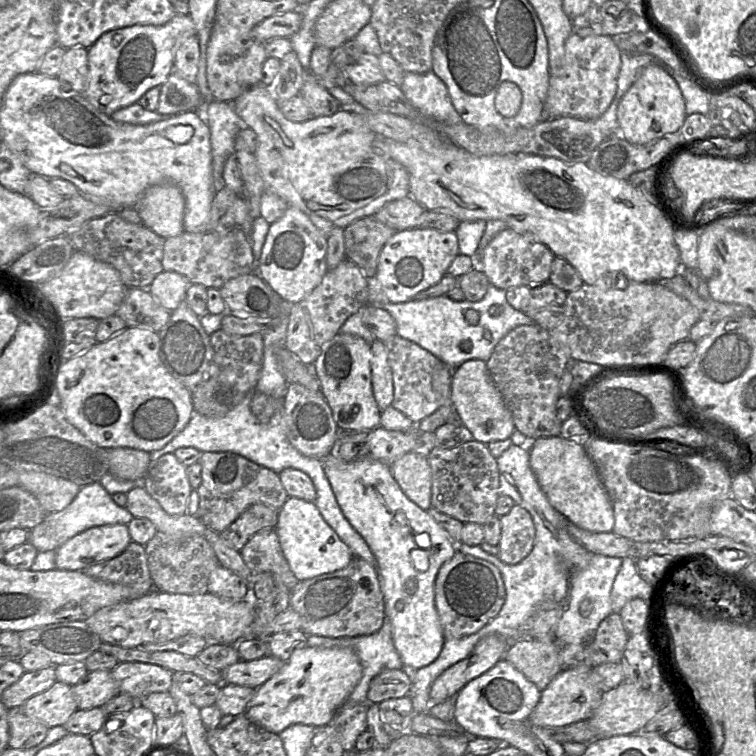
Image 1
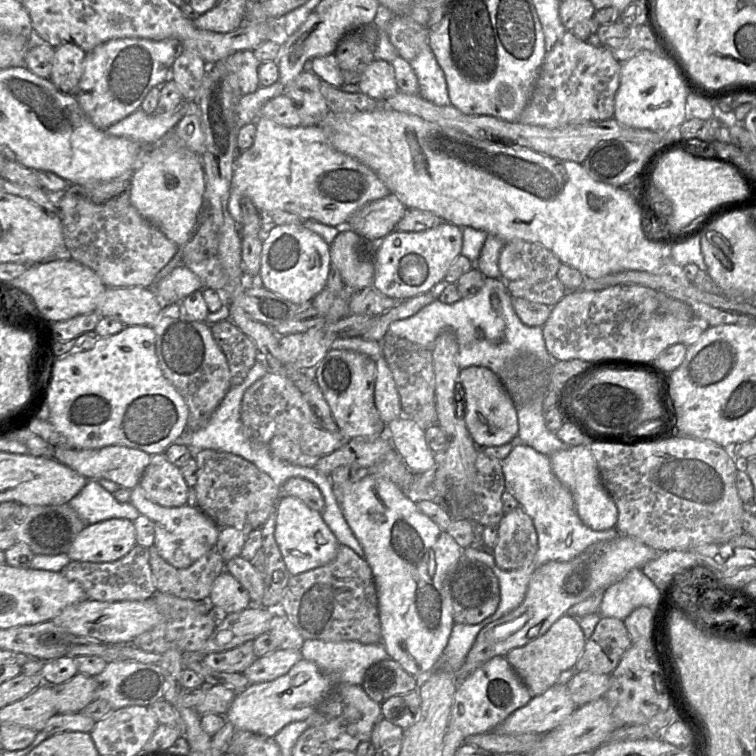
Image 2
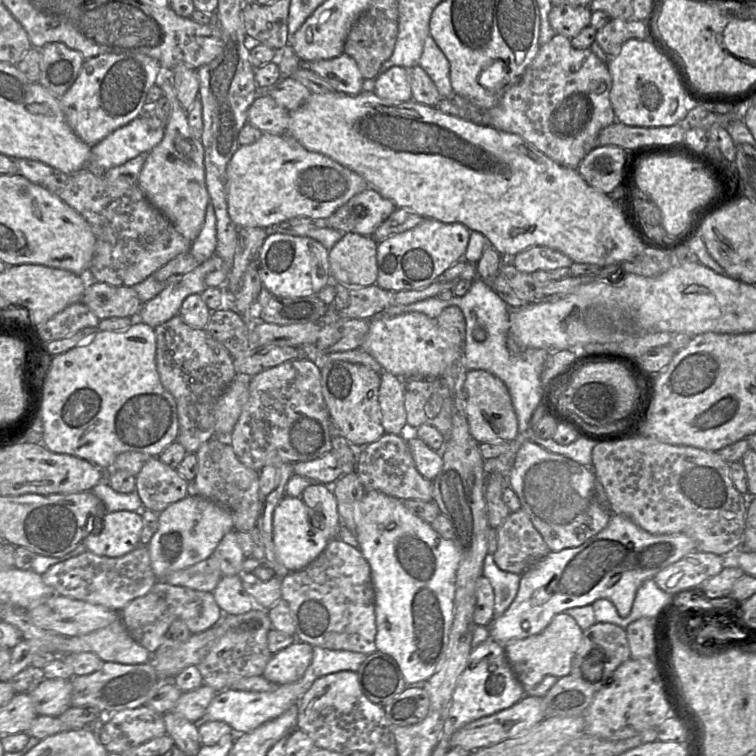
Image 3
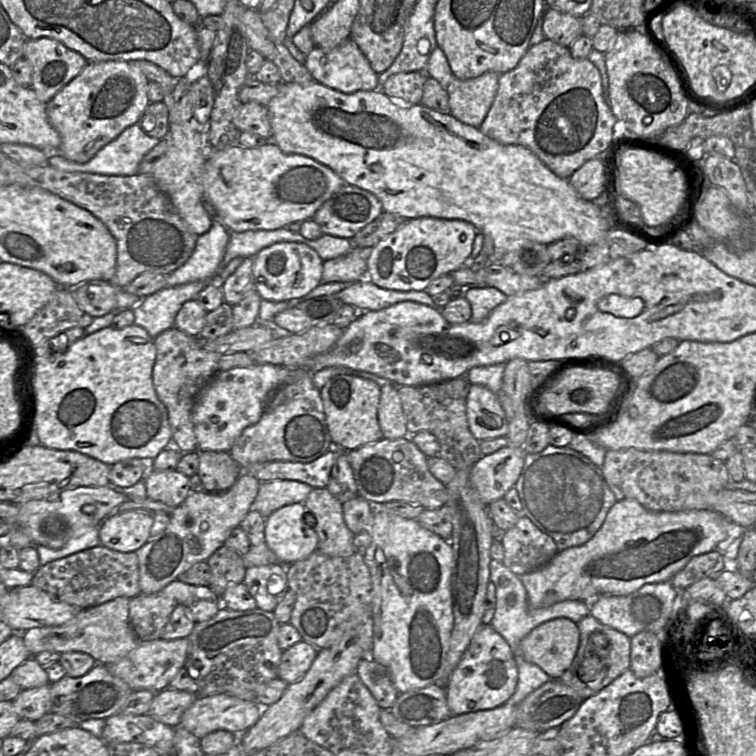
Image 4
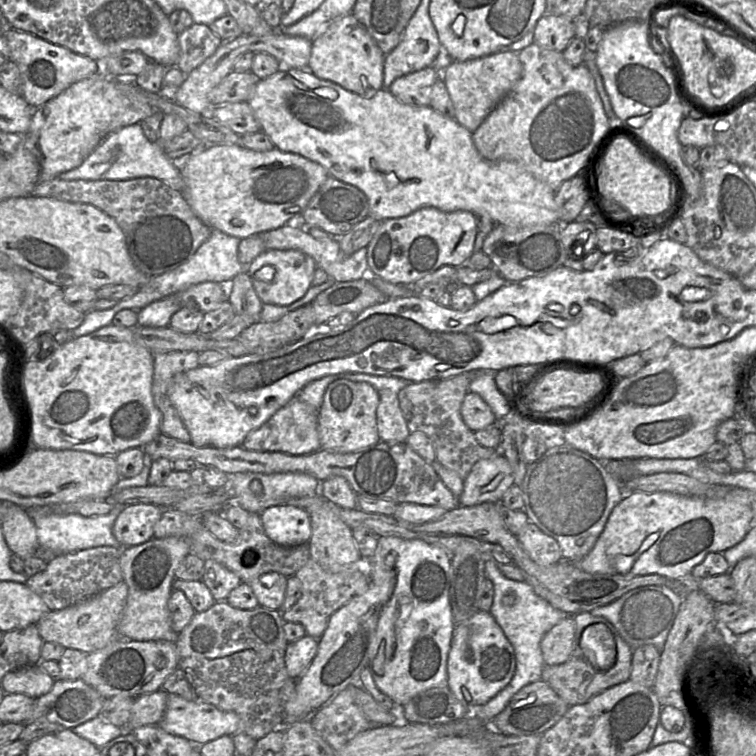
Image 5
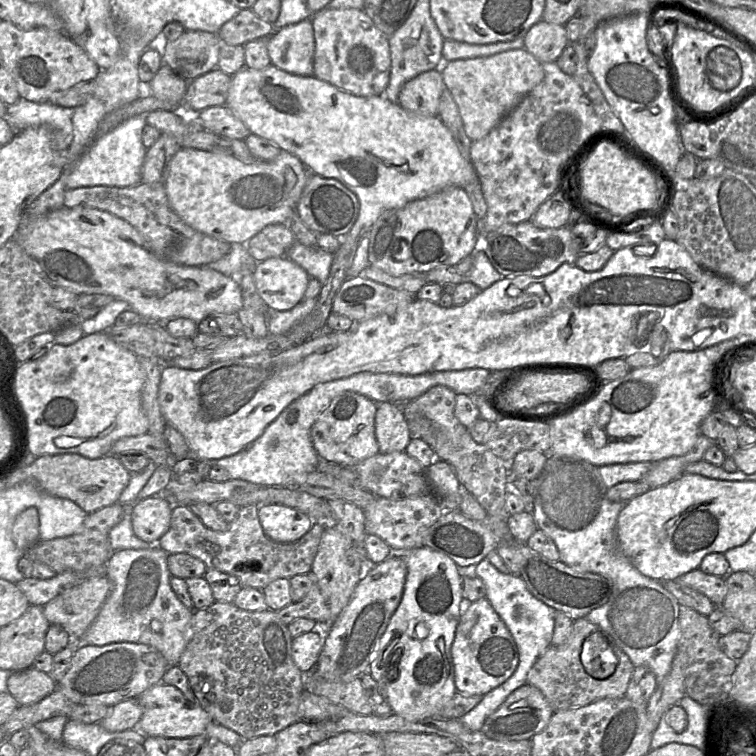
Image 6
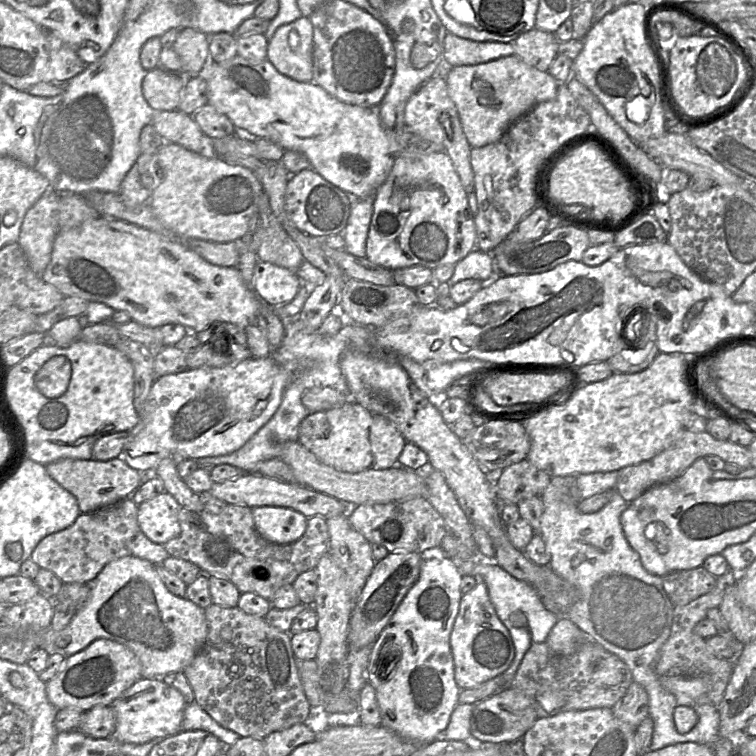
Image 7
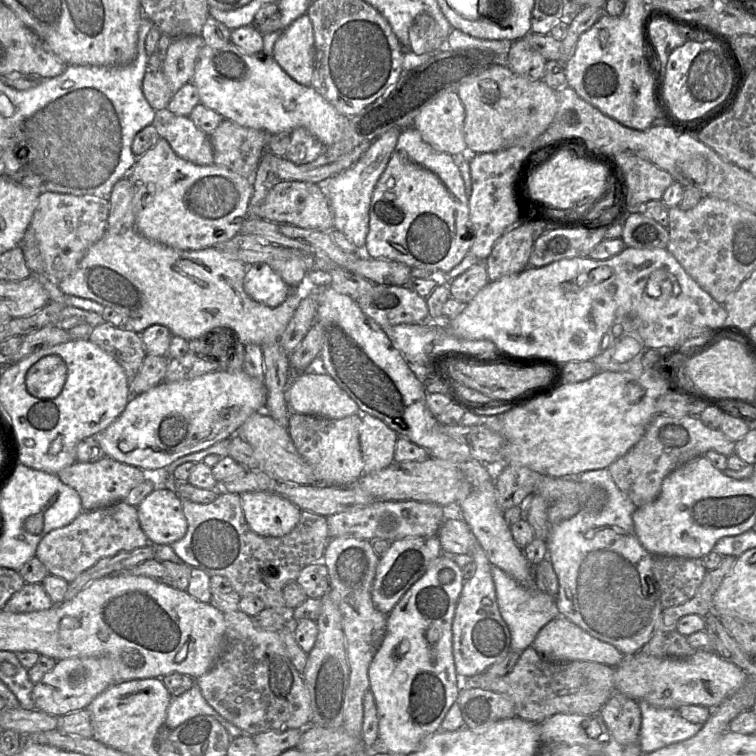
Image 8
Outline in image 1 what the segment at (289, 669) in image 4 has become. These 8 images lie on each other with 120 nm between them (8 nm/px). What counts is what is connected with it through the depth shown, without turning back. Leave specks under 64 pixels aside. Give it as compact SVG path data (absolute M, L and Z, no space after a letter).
M270 654L251 660L242 661L228 666L221 671L223 683L257 689L283 666L284 662Z

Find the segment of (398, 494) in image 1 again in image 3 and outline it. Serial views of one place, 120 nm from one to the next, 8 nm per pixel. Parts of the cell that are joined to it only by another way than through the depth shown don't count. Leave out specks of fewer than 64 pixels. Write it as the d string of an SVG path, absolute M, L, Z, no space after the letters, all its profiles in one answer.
M377 490L366 491L354 516L359 550L371 570L375 593L375 645L397 663L408 687L422 685L439 668L454 620L454 596L459 556L454 544L412 514L403 501Z

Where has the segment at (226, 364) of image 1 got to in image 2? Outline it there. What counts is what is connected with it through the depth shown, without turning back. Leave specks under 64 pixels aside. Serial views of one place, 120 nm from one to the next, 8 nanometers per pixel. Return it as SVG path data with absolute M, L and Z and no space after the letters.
M230 319L214 323L210 329L227 359L231 387L241 384L256 362L255 343Z

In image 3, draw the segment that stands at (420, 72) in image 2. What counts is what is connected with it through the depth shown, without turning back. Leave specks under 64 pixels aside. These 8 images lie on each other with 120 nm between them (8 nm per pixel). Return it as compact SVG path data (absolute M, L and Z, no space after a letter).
M431 35L424 42L419 66L433 80L442 98L453 97L449 61Z

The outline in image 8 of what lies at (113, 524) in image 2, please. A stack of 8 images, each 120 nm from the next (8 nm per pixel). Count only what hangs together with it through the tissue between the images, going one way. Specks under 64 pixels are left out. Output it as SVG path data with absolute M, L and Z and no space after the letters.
M157 485L137 510L140 526L153 545L171 545L187 532L182 499L173 488Z

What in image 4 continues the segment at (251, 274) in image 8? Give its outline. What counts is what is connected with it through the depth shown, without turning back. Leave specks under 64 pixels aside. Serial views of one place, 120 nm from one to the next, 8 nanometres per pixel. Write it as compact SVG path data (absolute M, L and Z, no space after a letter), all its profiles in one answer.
M279 242L260 250L254 257L253 275L262 299L281 302L307 295L322 282L323 259L304 243Z

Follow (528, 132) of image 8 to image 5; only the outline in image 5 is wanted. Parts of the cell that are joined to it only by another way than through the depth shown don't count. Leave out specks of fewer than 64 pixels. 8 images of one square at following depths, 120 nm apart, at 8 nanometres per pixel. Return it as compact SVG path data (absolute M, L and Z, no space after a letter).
M499 51L466 61L452 61L442 73L455 110L455 120L474 132L522 75L517 52Z

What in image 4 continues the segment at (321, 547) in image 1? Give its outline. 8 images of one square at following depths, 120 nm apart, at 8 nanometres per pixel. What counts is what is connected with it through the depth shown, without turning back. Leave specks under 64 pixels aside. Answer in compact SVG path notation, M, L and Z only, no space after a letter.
M294 503L265 519L265 543L283 565L303 560L318 548L318 534L306 523L306 512L303 503Z

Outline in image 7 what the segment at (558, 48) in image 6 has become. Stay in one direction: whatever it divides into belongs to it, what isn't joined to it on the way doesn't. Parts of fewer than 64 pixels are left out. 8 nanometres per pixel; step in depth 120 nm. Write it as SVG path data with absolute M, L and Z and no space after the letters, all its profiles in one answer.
M537 28L522 33L513 44L515 55L539 71L548 71L558 55L559 41L555 34Z

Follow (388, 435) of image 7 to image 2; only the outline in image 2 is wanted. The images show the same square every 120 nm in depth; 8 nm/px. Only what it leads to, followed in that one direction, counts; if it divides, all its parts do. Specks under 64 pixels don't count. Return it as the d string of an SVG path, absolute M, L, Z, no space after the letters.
M383 355L376 359L375 405L387 425L403 415L401 400L393 374Z

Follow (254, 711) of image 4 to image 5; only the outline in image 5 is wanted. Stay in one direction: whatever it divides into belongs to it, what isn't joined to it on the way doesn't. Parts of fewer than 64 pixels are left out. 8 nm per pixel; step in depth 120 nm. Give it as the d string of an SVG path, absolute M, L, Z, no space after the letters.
M173 693L167 695L166 710L158 725L167 733L184 737L197 746L223 735L232 736L235 733L241 733L239 730L241 729L241 718L237 713L220 710L198 699L189 701Z

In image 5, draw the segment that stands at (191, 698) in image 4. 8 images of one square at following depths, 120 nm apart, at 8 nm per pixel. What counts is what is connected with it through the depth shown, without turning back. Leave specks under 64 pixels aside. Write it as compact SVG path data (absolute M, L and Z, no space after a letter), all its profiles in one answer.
M160 689L136 697L127 728L134 729L140 726L158 724L166 710L167 695L165 690Z

